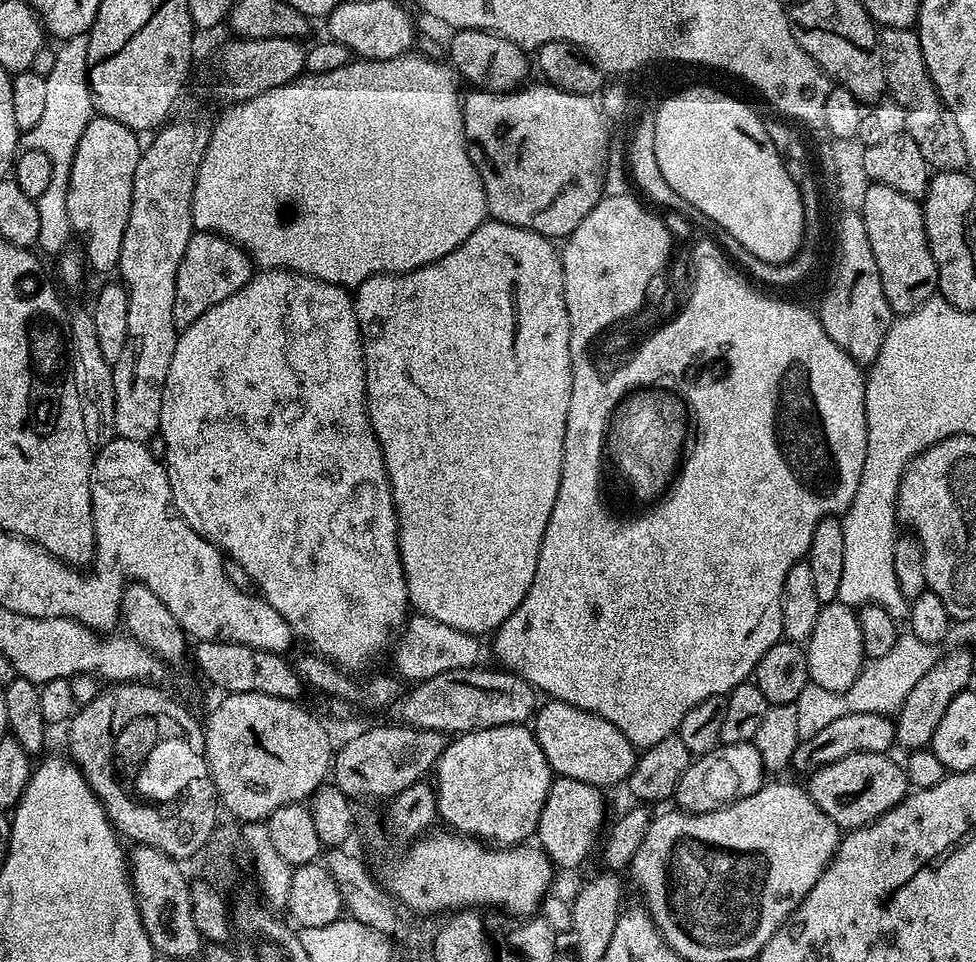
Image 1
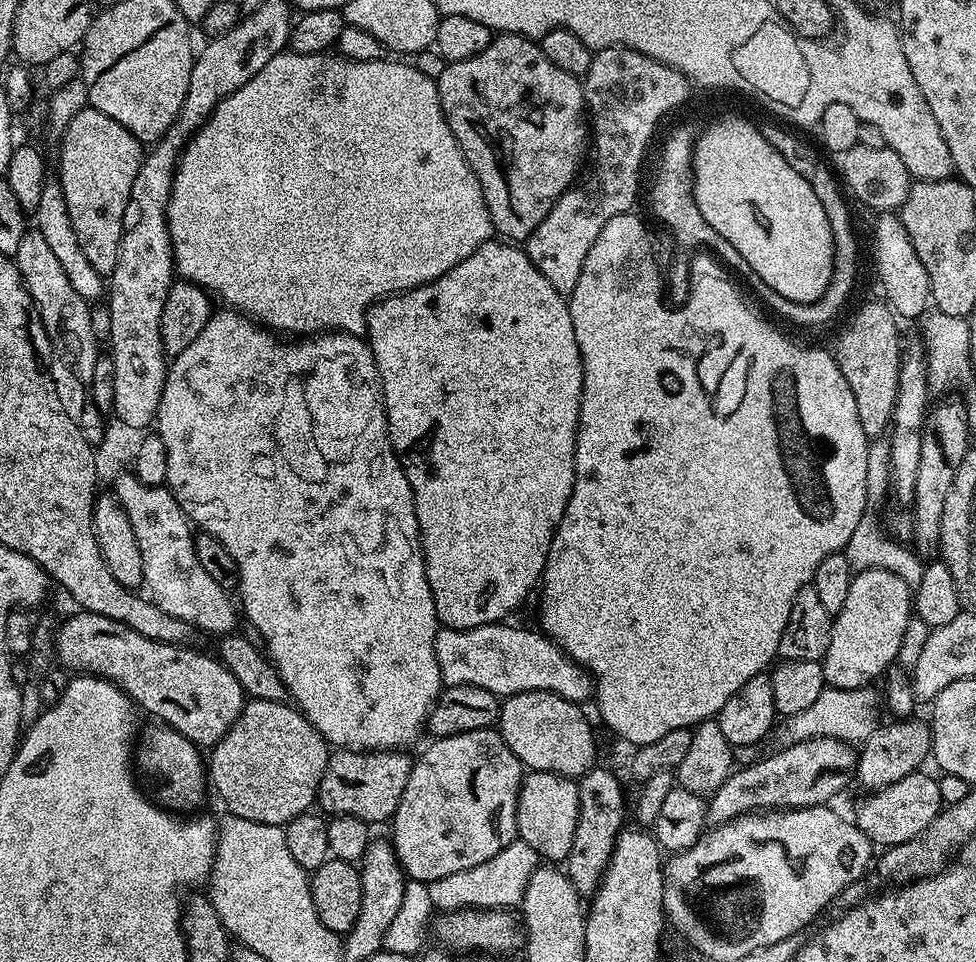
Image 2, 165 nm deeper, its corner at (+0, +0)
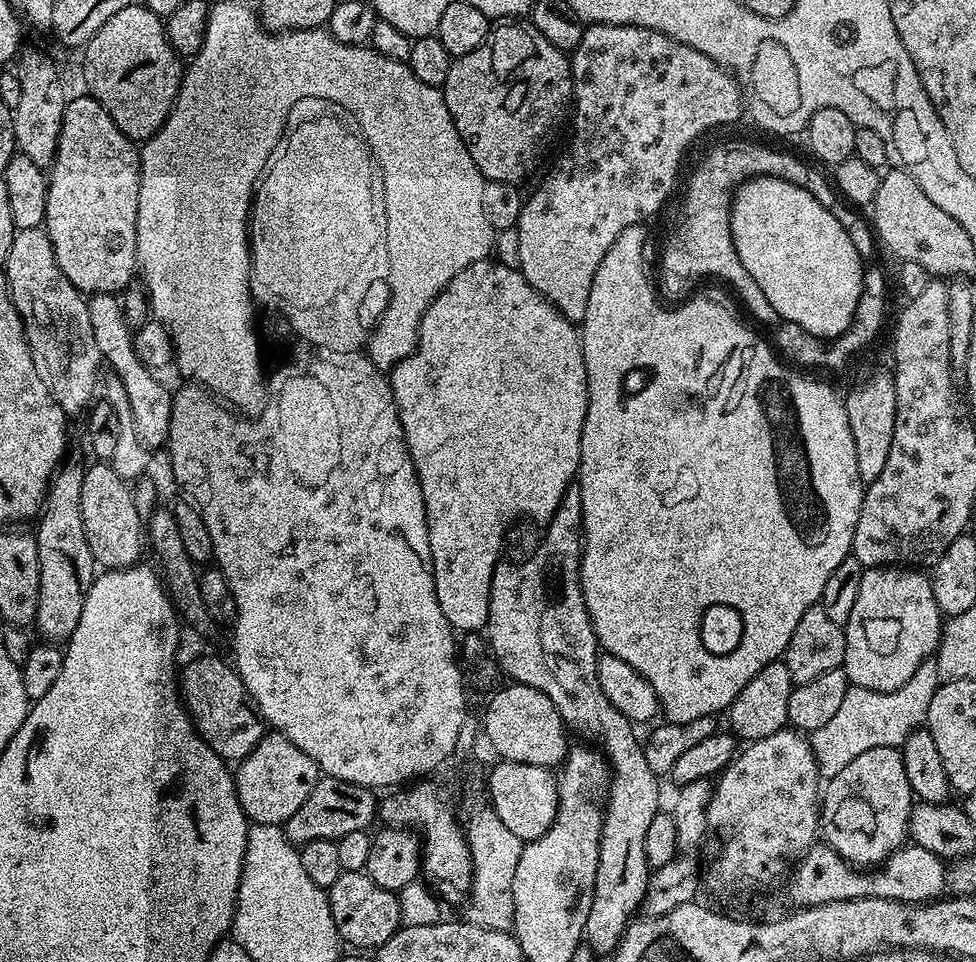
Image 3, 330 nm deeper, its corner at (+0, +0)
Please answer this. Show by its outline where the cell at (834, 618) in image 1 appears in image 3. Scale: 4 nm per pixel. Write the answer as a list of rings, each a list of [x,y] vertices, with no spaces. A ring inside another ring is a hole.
[[[908,566],[865,568],[862,583],[858,585],[854,610],[850,610],[848,623],[843,625],[846,654],[842,667],[848,675],[849,685],[879,692],[896,692],[898,686],[910,682],[910,674],[914,674],[914,670],[918,670],[918,666],[935,653],[940,645],[942,613],[938,602],[934,602],[931,579],[920,572],[923,571]]]

